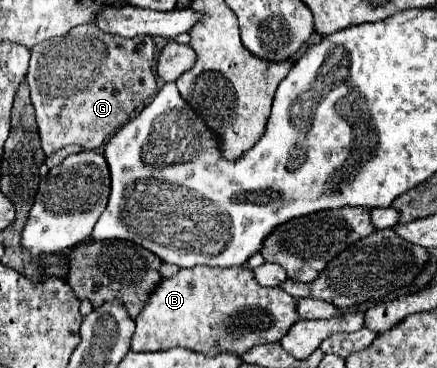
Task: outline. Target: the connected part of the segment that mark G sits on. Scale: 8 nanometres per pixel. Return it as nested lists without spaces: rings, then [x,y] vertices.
[[[90,23],[88,25],[78,25],[74,27],[68,35],[60,37],[60,39],[50,39],[46,43],[40,43],[38,47],[32,47],[32,57],[30,57],[30,71],[28,71],[28,87],[30,87],[30,101],[32,101],[32,107],[34,107],[34,113],[36,113],[36,125],[38,125],[38,135],[40,135],[40,145],[42,145],[42,151],[44,155],[50,155],[66,145],[82,145],[84,149],[100,149],[104,147],[106,139],[110,135],[114,135],[122,125],[126,125],[146,103],[150,103],[150,99],[156,95],[156,75],[152,71],[152,65],[154,65],[154,41],[152,37],[134,37],[134,39],[118,39],[118,35],[106,35],[104,31],[98,31],[98,27],[92,27]]]

